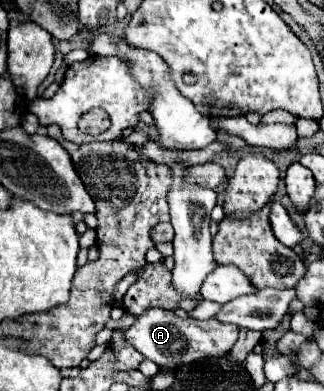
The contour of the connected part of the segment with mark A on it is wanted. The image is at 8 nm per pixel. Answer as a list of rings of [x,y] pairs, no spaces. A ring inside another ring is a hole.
[[[148,308],[144,314],[136,318],[136,322],[130,328],[124,328],[120,332],[124,340],[132,344],[144,358],[166,368],[176,368],[202,358],[224,356],[226,352],[230,352],[232,344],[238,338],[238,328],[234,328],[234,324],[222,324],[218,318],[182,320],[172,310],[162,308]]]

